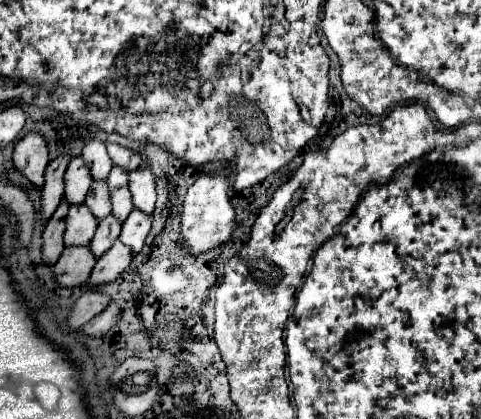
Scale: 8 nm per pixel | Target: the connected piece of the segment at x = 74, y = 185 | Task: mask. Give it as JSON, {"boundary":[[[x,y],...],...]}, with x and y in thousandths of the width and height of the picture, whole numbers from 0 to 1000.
{"boundary":[[[154,375],[146,399],[141,399],[141,413],[137,413],[137,461],[133,461],[133,470],[141,470],[146,484],[175,480],[191,432],[195,432],[191,413],[179,399],[175,379],[170,375]]]}

